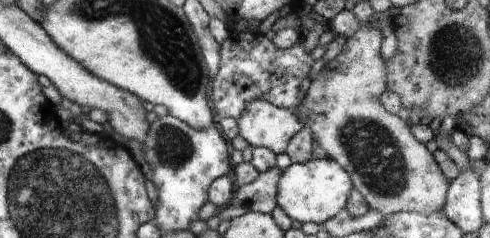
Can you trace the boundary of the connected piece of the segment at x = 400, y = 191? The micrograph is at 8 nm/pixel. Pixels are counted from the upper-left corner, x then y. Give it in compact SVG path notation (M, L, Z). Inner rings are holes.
M370 26L358 28L356 34L346 39L338 56L312 78L312 86L304 102L292 111L303 120L304 126L310 126L314 140L327 156L339 162L351 175L354 188L362 194L369 210L380 212L385 217L400 211L432 216L444 206L446 190L450 190L448 182L446 176L442 176L436 159L426 150L426 145L420 144L415 133L410 132L406 120L402 122L382 103L383 93L387 90L387 68L382 55L382 44L383 34L380 29Z

